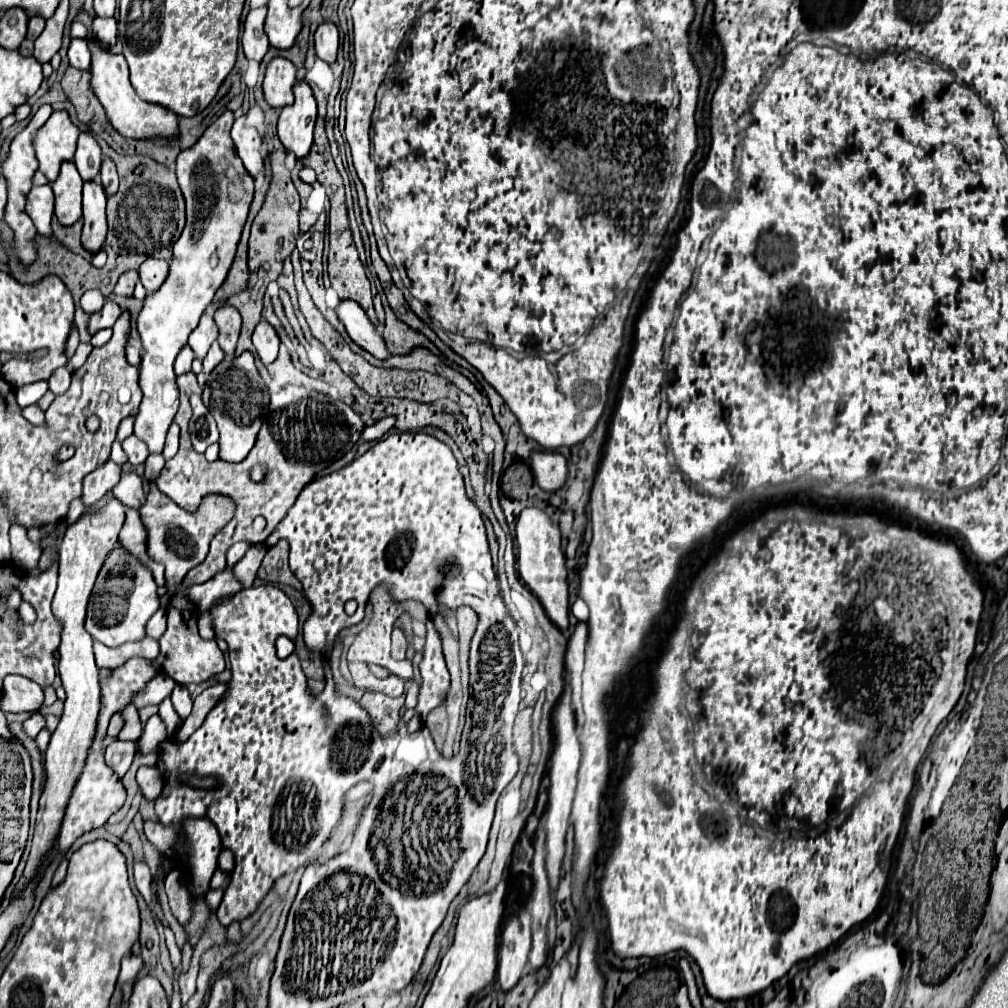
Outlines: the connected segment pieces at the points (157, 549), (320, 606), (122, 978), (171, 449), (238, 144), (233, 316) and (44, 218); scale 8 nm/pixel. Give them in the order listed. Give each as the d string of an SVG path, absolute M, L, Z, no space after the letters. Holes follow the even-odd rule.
M149 483L147 503L139 509L139 513L147 529L147 555L165 565L165 585L167 589L175 589L187 571L205 559L215 531L223 529L233 519L235 501L231 501L229 495L205 495L199 511L191 513L167 499L167 495L163 495L155 483Z
M393 433L377 441L359 459L347 463L339 471L311 481L299 493L287 517L267 538L265 546L272 547L283 538L289 541L291 571L301 581L305 597L311 603L311 615L303 623L305 645L313 651L321 651L324 647L324 651L329 655L331 643L337 633L345 627L357 625L363 619L367 599L377 585L387 585L391 595L403 595L403 601L413 599L423 603L433 615L439 609L437 591L441 589L445 567L449 565L449 561L453 561L453 549L459 549L459 545L453 547L453 541L461 541L461 537L465 537L467 549L469 541L473 541L473 537L479 537L479 563L475 563L475 571L483 573L485 567L491 567L481 511L465 493L463 475L459 473L459 465L451 449L435 435ZM317 491L327 493L327 501L321 505L313 501L313 495ZM349 599L355 599L359 603L353 615L347 615L343 609Z
M131 955L131 957L125 957L121 961L121 975L119 975L119 985L123 983L133 983L139 975L139 971L143 969L143 959L137 957L137 955Z
M173 421L173 423L171 423L171 427L169 427L169 431L167 431L167 441L165 441L163 457L165 457L165 459L175 457L177 449L179 449L179 425Z
M241 115L235 119L235 125L231 129L231 137L235 143L235 151L241 157L245 169L249 171L251 177L257 177L265 165L265 159L261 155L261 145L263 145L261 135L257 133L255 127L247 127L245 117Z
M221 305L215 311L215 323L219 327L219 345L223 347L225 355L233 355L235 353L235 345L237 345L237 337L239 337L239 329L241 329L241 315L235 307L229 305Z
M39 185L29 191L27 199L27 213L31 215L35 227L43 235L51 235L51 215L53 215L53 191L51 185Z

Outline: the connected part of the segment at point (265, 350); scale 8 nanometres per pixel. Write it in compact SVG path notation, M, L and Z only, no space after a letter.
M265 319L253 331L253 345L263 365L269 365L275 361L277 349L279 349L279 337L277 337L277 331Z

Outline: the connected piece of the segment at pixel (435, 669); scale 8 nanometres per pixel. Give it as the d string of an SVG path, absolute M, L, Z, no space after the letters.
M427 621L427 643L423 649L423 661L421 661L421 691L419 701L415 707L415 713L429 713L433 707L441 705L449 691L449 671L443 659L443 647L441 639L437 639L437 629L433 621Z

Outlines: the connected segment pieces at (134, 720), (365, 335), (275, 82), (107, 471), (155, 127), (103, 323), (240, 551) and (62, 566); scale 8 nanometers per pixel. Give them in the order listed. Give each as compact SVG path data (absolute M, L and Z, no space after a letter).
M129 704L121 714L125 723L117 738L136 742L142 730L138 710L133 704Z
M339 301L339 305L335 307L335 313L337 313L339 321L345 325L349 337L357 345L361 345L363 349L367 349L371 355L375 355L379 359L385 359L389 355L383 337L379 337L375 333L373 323L367 319L367 315L365 315L363 307L359 307L359 303Z
M273 57L267 65L263 79L265 101L271 107L285 107L293 103L293 83L295 83L295 65L285 57Z
M107 461L101 467L97 467L95 471L91 471L83 479L83 497L81 497L81 501L87 507L91 503L99 501L111 487L115 487L115 483L119 483L119 475L121 475L121 467L113 461Z
M87 39L91 47L91 87L101 101L101 105L107 111L107 117L111 125L123 135L123 137L135 137L135 139L149 139L149 137L175 137L177 135L177 121L179 117L173 111L167 111L167 107L159 107L157 103L147 103L139 99L135 89L129 83L129 67L123 55L115 55L101 45L97 45L93 39Z
M107 299L107 301L105 301L105 305L103 305L103 309L91 315L89 331L91 331L91 333L95 333L95 331L99 331L99 329L113 327L113 325L115 325L115 321L119 319L119 315L121 315L121 307L119 307L115 301Z
M239 541L239 543L235 543L229 551L227 551L227 567L233 567L243 555L245 555L245 551L251 547L251 543L247 543L247 541Z
M117 499L109 501L99 511L85 513L79 521L67 527L67 533L59 547L59 585L53 599L53 615L61 623L61 645L59 645L59 677L63 681L63 689L67 693L65 699L65 711L61 715L61 721L57 729L51 735L49 747L45 751L45 785L39 801L39 813L33 829L33 841L31 851L27 857L27 865L23 869L23 875L15 887L15 893L23 889L23 883L43 867L47 861L47 847L55 843L59 835L59 827L63 823L63 809L67 807L71 799L71 791L75 789L75 783L79 775L83 773L83 763L89 755L91 743L95 739L95 723L99 717L99 675L97 665L93 659L91 649L91 635L85 631L85 609L95 585L95 579L109 557L109 553L117 545L117 535L125 523L125 507Z

